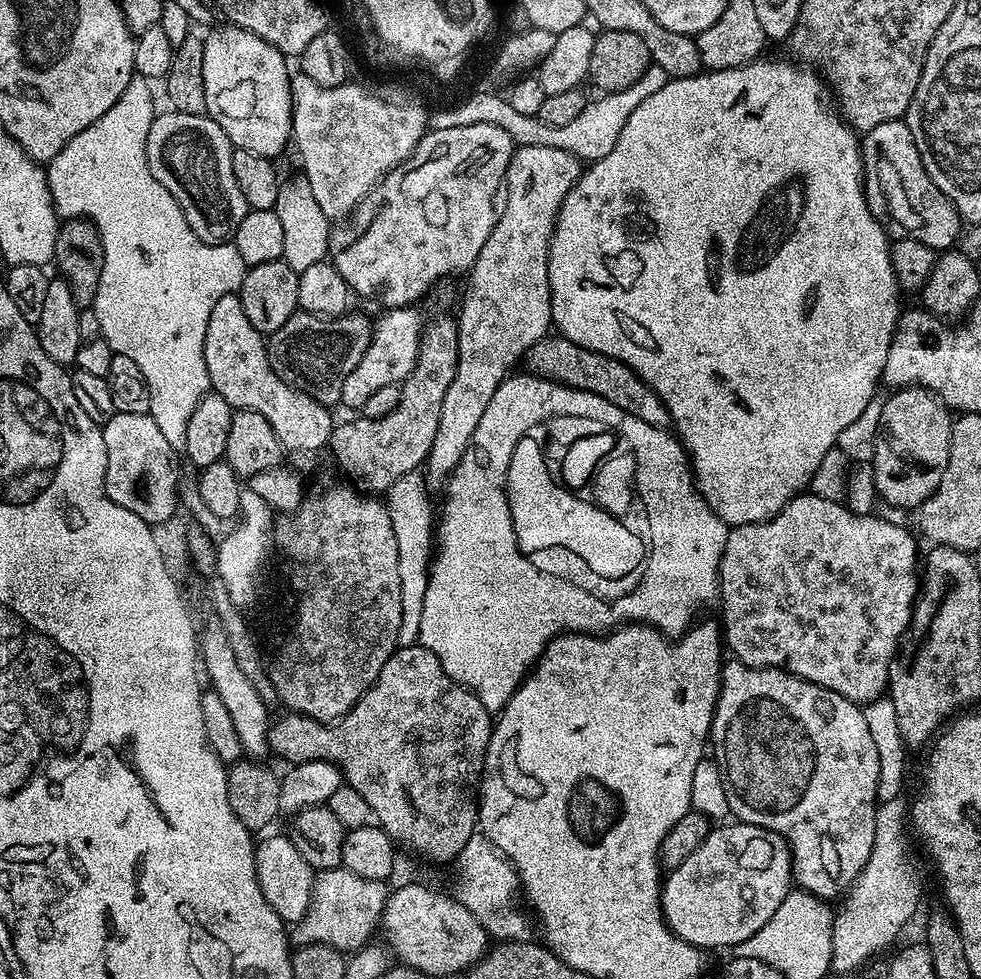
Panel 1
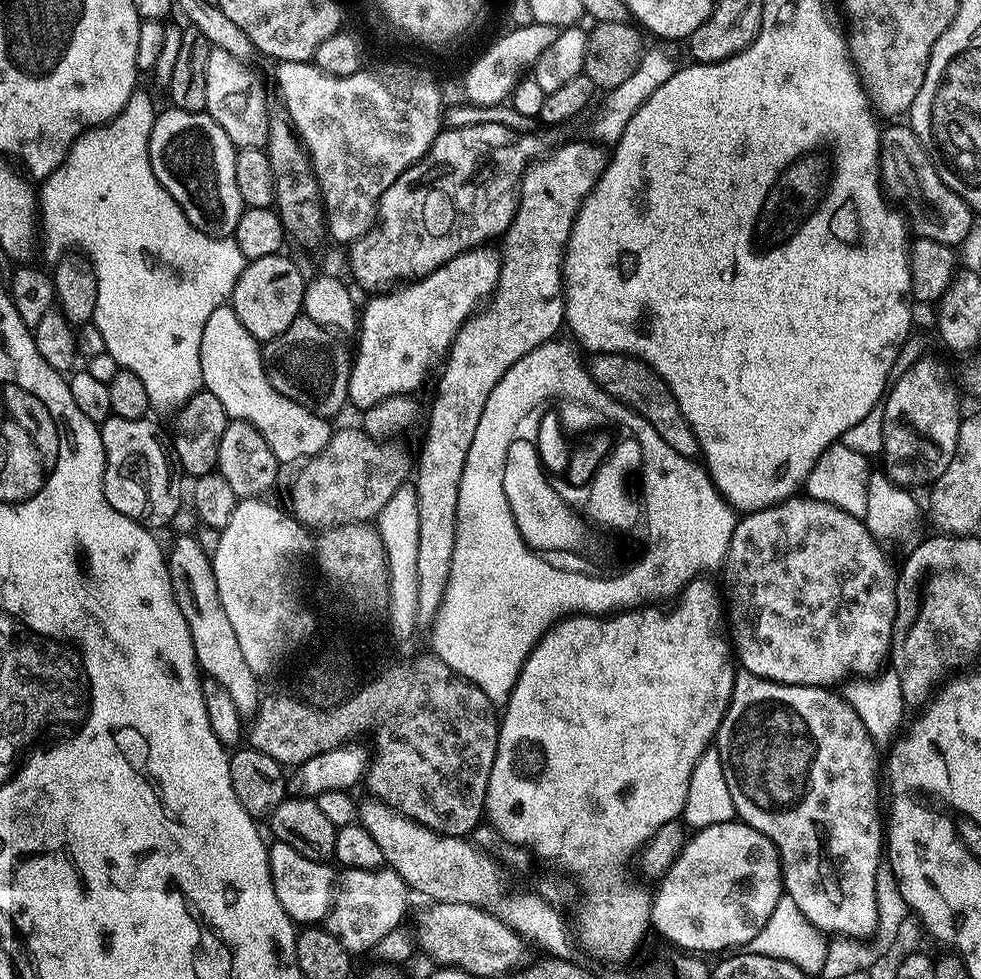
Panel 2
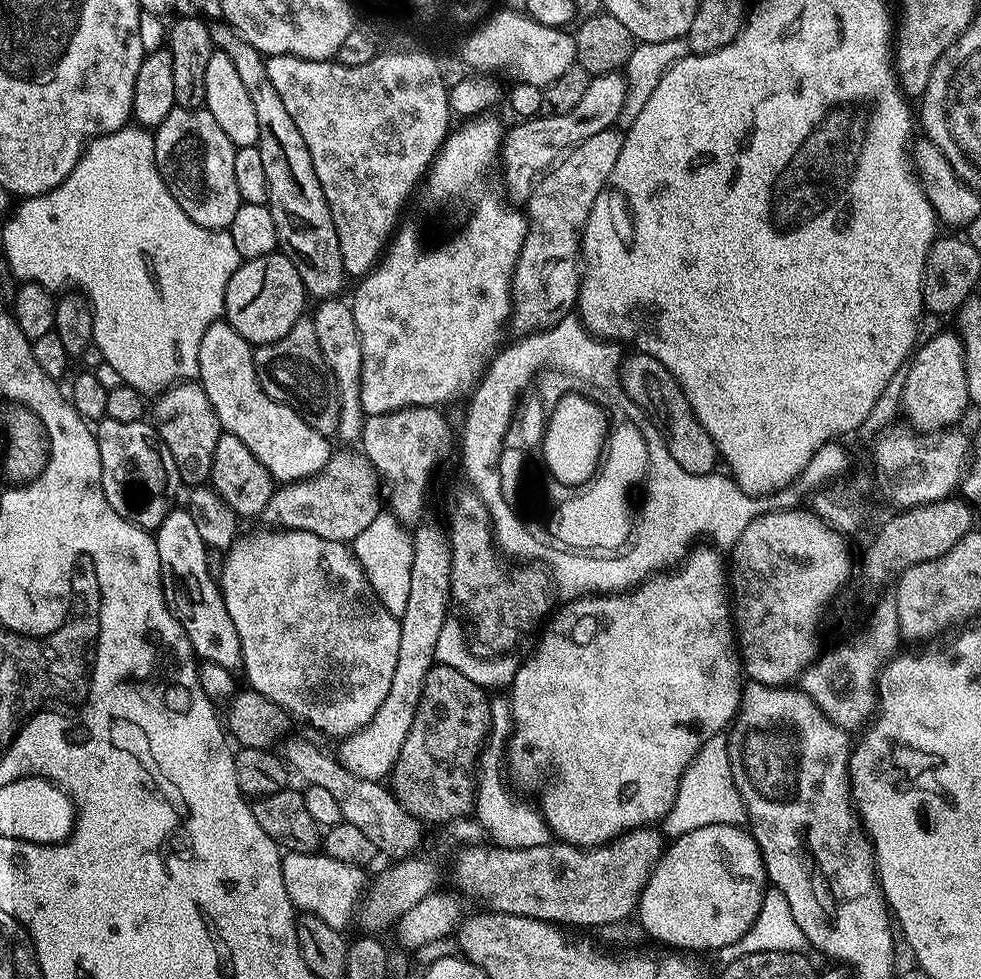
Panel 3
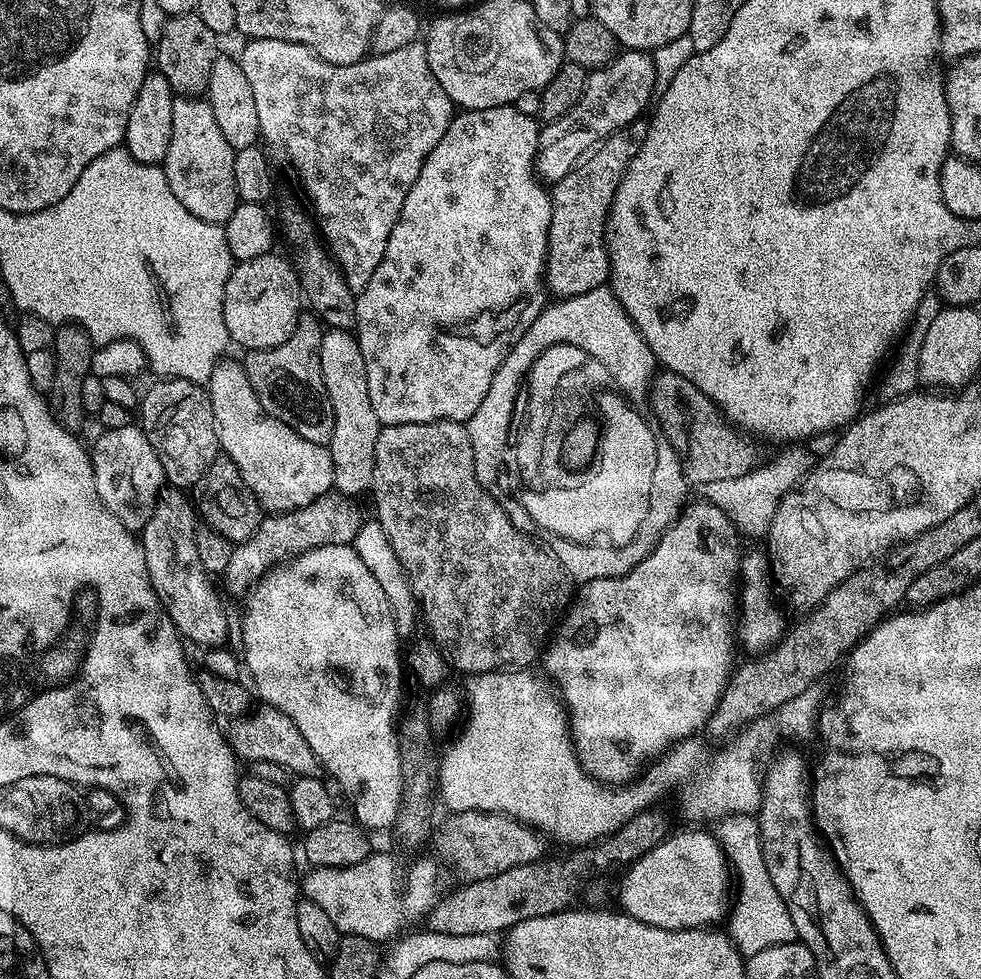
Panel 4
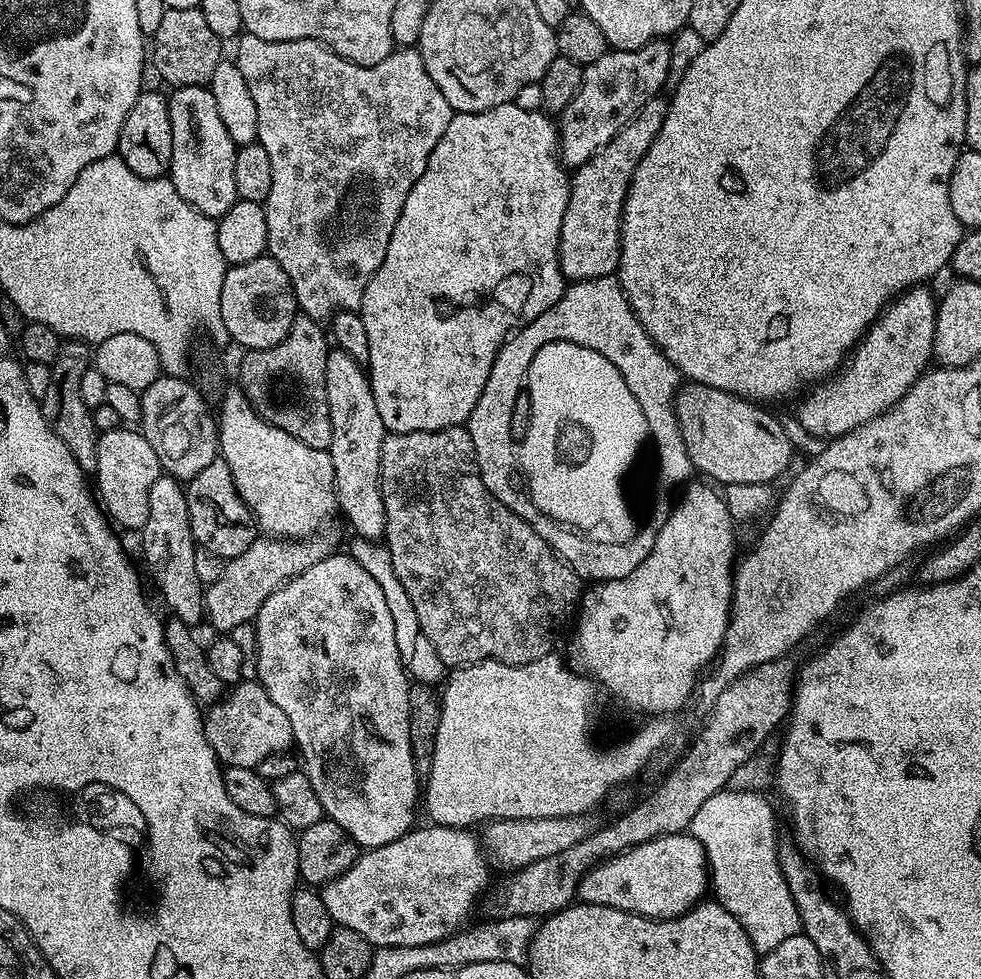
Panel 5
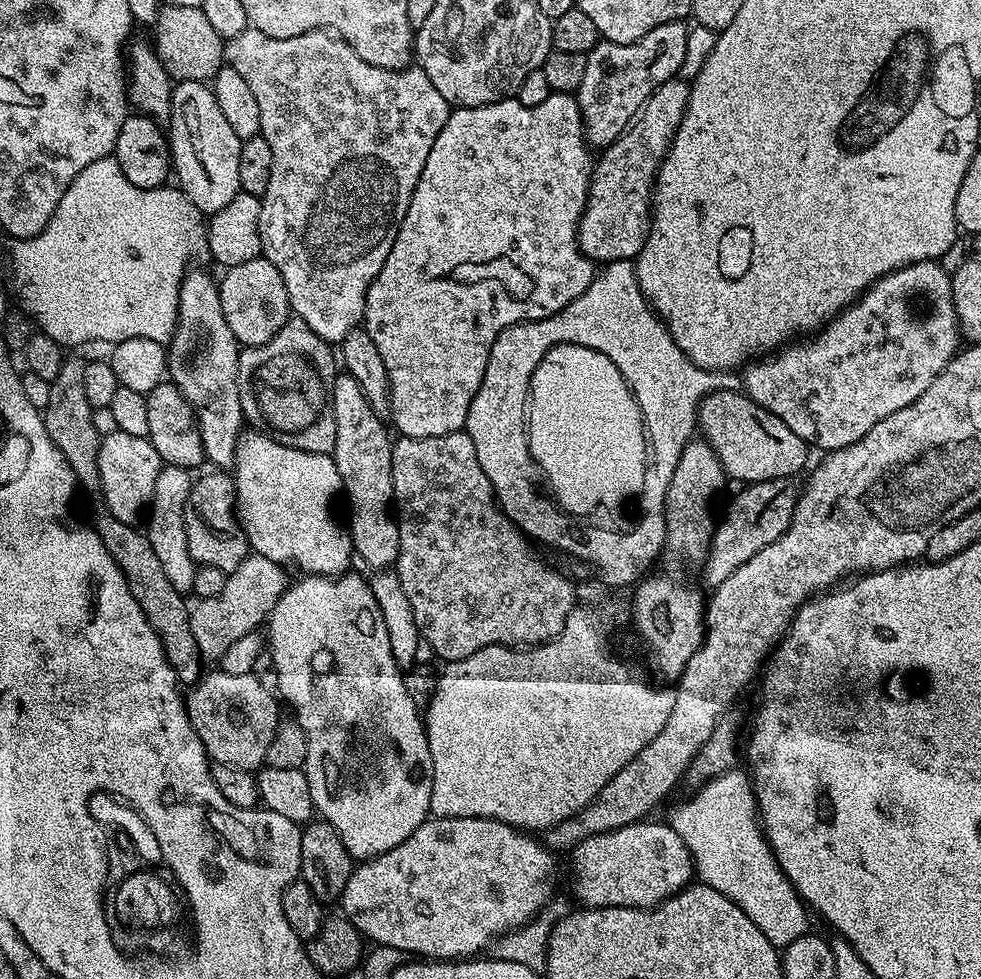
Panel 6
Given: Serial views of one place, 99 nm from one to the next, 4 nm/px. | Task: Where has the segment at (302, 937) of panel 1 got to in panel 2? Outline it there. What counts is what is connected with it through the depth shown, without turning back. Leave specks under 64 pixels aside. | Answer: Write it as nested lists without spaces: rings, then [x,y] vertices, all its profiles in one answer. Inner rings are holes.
[[[387,866],[375,868],[373,872],[350,868],[343,875],[338,880],[332,910],[326,917],[326,927],[334,938],[338,938],[338,942],[342,942],[349,954],[371,953],[385,934],[405,923],[410,895],[408,883]]]

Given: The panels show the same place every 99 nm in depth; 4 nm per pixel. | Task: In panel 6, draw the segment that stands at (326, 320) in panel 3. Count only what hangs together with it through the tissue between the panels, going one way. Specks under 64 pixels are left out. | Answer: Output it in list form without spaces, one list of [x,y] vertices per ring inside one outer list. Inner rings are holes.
[[[347,374],[337,375],[336,379],[332,381],[332,413],[334,414],[334,430],[336,431],[336,433],[334,434],[334,446],[332,447],[330,455],[332,459],[335,460],[336,465],[338,466],[338,474],[340,475],[340,483],[342,485],[343,499],[345,498],[348,499],[348,520],[346,519],[346,531],[348,535],[351,536],[352,538],[352,546],[353,546],[355,555],[359,557],[359,559],[361,556],[361,558],[364,559],[365,562],[369,564],[370,566],[369,569],[372,569],[372,570],[391,569],[393,565],[395,565],[396,559],[398,558],[398,546],[400,545],[400,539],[398,538],[398,530],[396,529],[396,520],[394,519],[393,513],[390,511],[390,505],[392,504],[392,445],[393,445],[393,441],[391,439],[388,440],[389,429],[386,427],[386,424],[385,424],[386,429],[384,429],[384,424],[382,421],[380,421],[380,420],[383,420],[381,413],[375,412],[375,410],[372,409],[372,407],[370,406],[370,402],[366,402],[366,394],[362,394],[362,386],[358,386],[358,382],[354,382],[354,378]]]

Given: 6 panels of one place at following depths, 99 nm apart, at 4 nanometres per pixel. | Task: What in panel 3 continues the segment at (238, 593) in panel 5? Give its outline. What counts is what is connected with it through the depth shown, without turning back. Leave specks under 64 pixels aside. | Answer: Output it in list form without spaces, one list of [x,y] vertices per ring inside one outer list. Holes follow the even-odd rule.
[[[337,451],[326,462],[326,466],[318,475],[299,482],[288,482],[273,491],[270,502],[266,502],[262,513],[265,520],[273,529],[284,529],[289,532],[309,532],[318,534],[318,538],[327,540],[342,540],[353,542],[358,534],[366,529],[376,515],[382,511],[382,484],[376,472],[368,463],[368,457],[363,454],[354,456],[350,452]]]

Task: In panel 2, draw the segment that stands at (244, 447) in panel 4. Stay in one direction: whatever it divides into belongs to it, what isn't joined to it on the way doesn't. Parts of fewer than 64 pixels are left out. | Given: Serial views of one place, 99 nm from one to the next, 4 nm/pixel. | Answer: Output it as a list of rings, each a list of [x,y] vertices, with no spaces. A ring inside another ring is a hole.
[[[231,306],[214,310],[206,326],[202,326],[200,361],[203,391],[214,394],[214,398],[222,402],[222,410],[226,410],[228,417],[245,420],[252,426],[281,465],[288,466],[295,460],[310,460],[328,445],[333,425],[328,425],[331,423],[325,417],[306,410],[306,406],[290,402],[290,398],[278,394],[278,390],[270,386],[270,378],[266,378],[264,369],[261,341],[255,340],[250,330],[238,322],[238,314],[234,314]]]

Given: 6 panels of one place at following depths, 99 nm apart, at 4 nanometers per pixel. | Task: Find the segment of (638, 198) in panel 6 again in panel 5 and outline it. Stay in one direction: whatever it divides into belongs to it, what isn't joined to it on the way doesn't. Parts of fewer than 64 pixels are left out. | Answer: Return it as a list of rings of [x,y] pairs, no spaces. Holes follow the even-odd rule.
[[[658,94],[638,109],[636,116],[606,147],[571,173],[572,196],[562,218],[560,269],[565,281],[611,276],[620,267],[620,223],[628,184],[646,150],[654,142],[668,113],[669,101]]]

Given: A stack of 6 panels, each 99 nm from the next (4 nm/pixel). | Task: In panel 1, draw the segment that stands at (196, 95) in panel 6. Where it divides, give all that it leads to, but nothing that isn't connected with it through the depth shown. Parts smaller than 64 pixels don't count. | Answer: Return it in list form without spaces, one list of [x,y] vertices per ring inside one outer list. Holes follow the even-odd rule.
[[[175,110],[161,111],[150,126],[150,138],[146,138],[146,158],[154,178],[174,194],[190,230],[208,244],[222,244],[235,237],[242,218],[246,218],[249,206],[234,182],[232,144],[226,138],[222,126],[205,114],[182,114]]]

